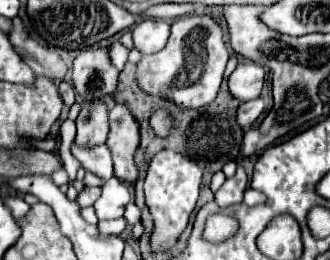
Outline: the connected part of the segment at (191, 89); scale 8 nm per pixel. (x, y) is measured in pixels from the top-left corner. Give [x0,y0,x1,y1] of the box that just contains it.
[136,16,228,110]

